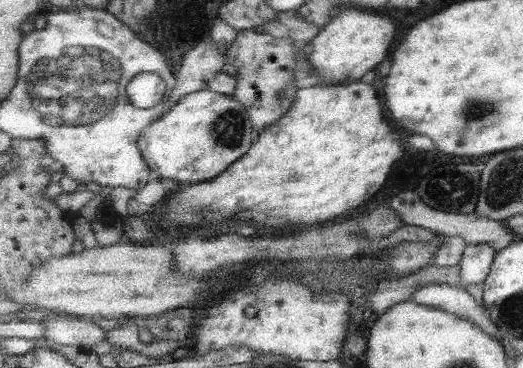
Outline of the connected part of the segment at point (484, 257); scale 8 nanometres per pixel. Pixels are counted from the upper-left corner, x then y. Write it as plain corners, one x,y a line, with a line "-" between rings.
484,242
469,244
461,262
460,278
462,278
462,284
474,286
474,284
485,283
494,271
498,252
500,250
496,250
490,244
484,244

